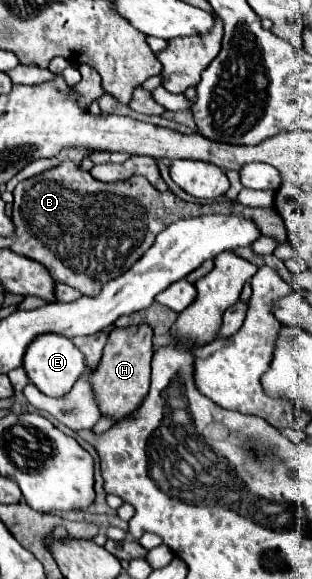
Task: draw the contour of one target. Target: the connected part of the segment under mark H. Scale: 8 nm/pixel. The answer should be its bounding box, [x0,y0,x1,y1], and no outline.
[93,325,153,421]

